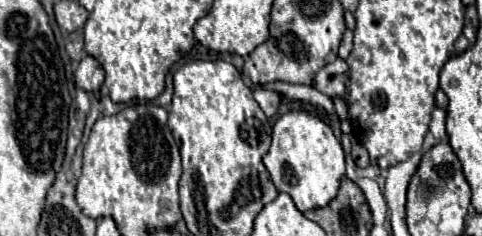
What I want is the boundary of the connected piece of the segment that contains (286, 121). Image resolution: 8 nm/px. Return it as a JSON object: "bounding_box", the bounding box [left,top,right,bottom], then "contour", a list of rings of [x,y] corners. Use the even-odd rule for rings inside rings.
{"bounding_box":[264,112,346,212],"contour":[[[288,112],[280,116],[272,128],[272,146],[264,156],[272,182],[278,192],[288,194],[300,212],[328,206],[340,188],[340,178],[346,174],[342,144],[332,134],[332,128],[320,118],[304,112]]]}

